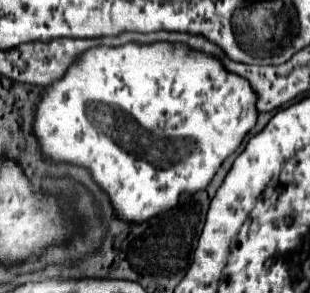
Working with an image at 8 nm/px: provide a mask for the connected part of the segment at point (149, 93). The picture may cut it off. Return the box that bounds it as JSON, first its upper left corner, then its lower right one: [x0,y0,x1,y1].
[33,43,257,223]

